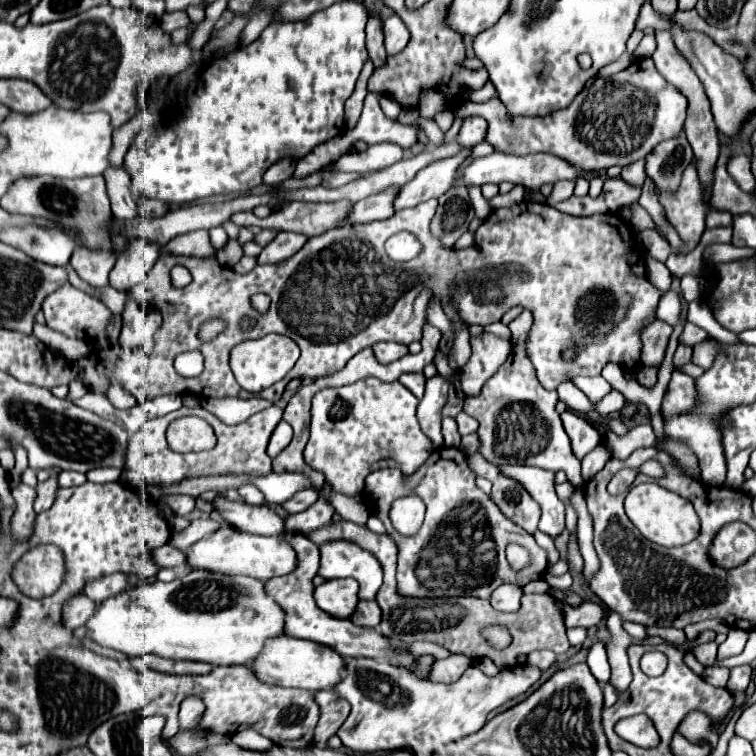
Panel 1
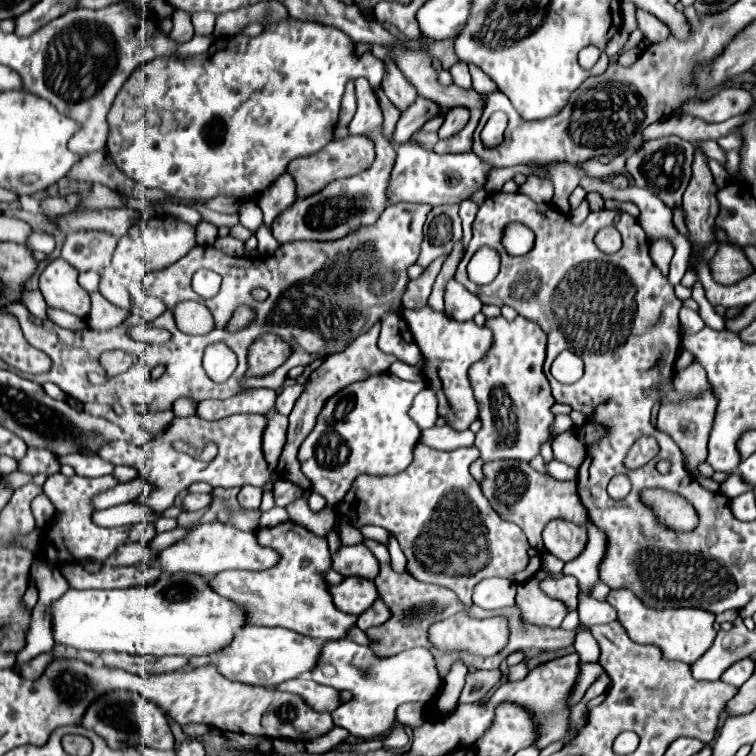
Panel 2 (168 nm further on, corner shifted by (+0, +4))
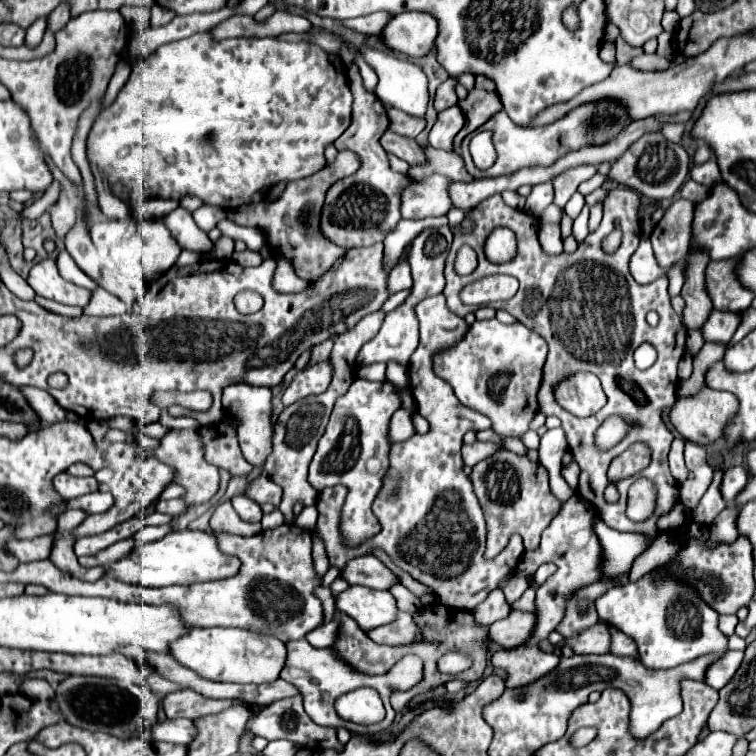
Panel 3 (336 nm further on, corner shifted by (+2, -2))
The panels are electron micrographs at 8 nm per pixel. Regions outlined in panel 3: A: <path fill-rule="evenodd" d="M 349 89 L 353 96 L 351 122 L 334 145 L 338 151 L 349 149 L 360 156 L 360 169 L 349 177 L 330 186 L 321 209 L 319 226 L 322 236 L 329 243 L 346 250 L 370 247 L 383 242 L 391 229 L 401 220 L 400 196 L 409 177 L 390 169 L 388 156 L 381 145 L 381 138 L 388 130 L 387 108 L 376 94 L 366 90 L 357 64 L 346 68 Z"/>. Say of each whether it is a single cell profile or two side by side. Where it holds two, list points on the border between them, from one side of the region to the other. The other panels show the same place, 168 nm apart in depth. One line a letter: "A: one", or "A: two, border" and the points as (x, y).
A: one

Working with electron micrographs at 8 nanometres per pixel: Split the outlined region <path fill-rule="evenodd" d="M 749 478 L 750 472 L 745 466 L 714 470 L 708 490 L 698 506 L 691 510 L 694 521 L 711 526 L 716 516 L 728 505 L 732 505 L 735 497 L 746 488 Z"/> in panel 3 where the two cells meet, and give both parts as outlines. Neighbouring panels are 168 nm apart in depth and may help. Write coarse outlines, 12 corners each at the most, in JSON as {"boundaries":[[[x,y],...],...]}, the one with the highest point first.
{"boundaries":[[[745,466],[724,469],[721,490],[728,505],[746,488]],[[714,470],[700,503],[691,510],[697,523],[711,526],[728,506],[720,488],[724,470]]]}

